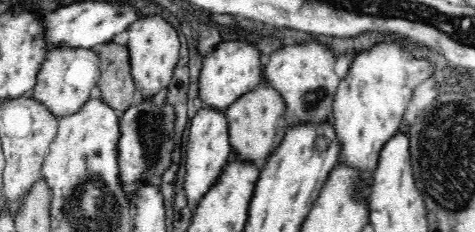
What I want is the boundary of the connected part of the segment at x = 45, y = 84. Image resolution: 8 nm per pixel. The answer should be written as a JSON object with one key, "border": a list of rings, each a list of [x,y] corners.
{"border":[[[60,49],[48,51],[37,72],[36,84],[30,94],[31,100],[46,107],[56,119],[66,119],[82,110],[91,99],[92,88],[97,86],[101,77],[100,57],[94,51],[84,49]]]}

